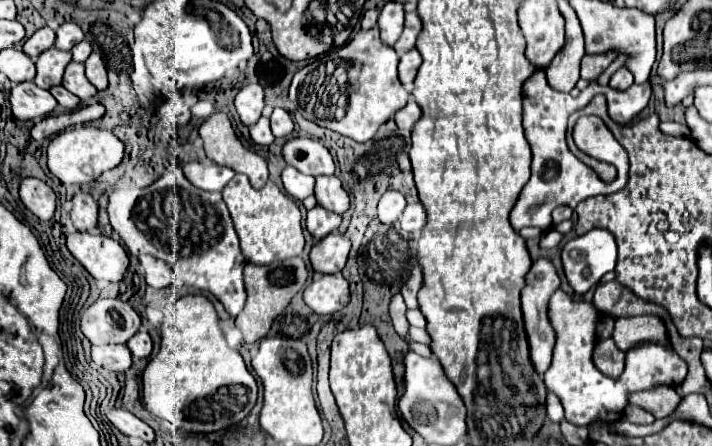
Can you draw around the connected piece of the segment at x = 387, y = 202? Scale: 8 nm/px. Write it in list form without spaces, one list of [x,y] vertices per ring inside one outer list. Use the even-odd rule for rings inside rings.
[[[387,190],[377,206],[377,214],[383,224],[393,224],[403,210],[405,210],[405,198],[397,190]]]

